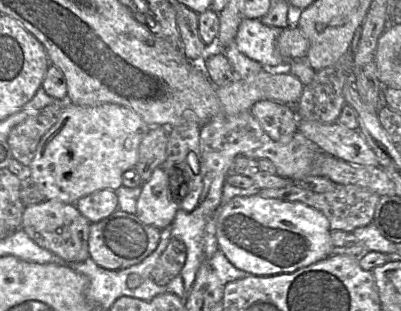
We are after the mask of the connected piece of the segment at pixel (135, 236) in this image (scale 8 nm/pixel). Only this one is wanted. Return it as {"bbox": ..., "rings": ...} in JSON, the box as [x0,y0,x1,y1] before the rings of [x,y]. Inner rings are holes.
{"bbox":[88,209,160,269],"rings":[[[116,209],[109,216],[90,223],[88,248],[90,257],[101,267],[124,269],[141,262],[157,247],[160,230],[144,223],[135,213]]]}

